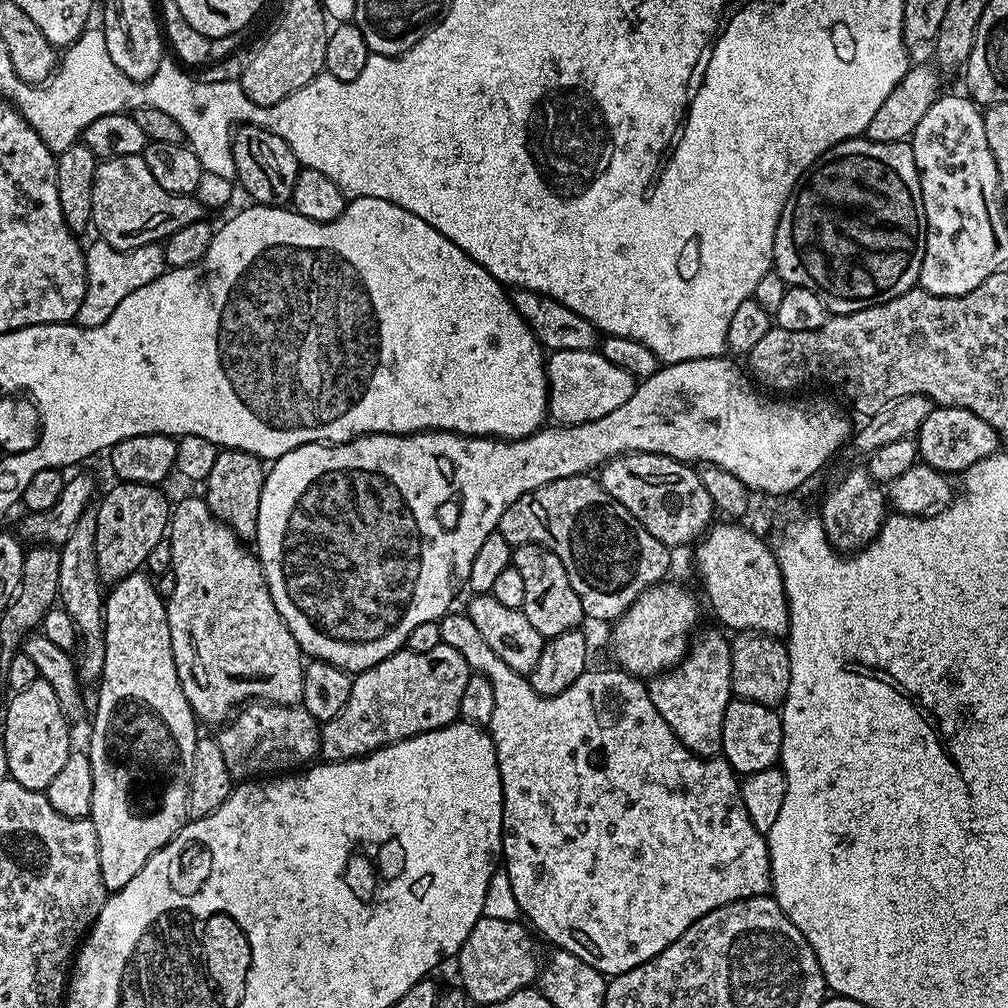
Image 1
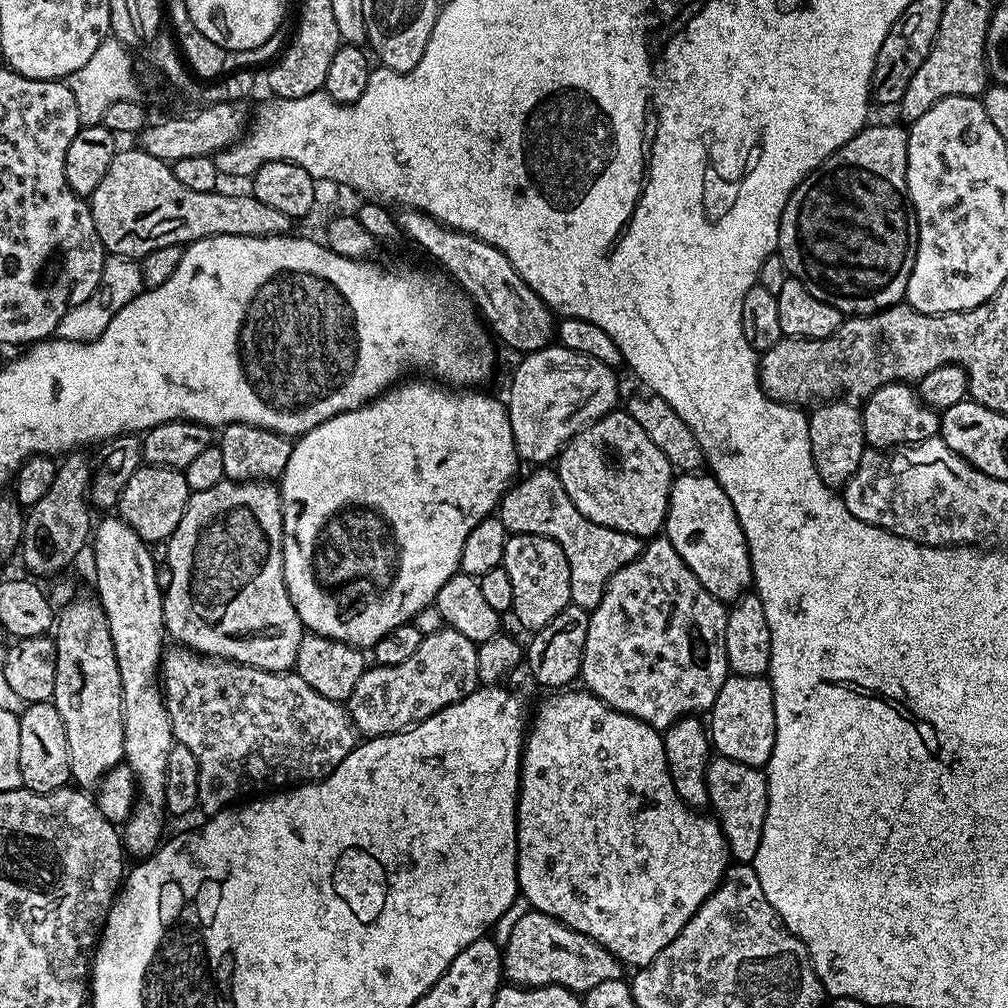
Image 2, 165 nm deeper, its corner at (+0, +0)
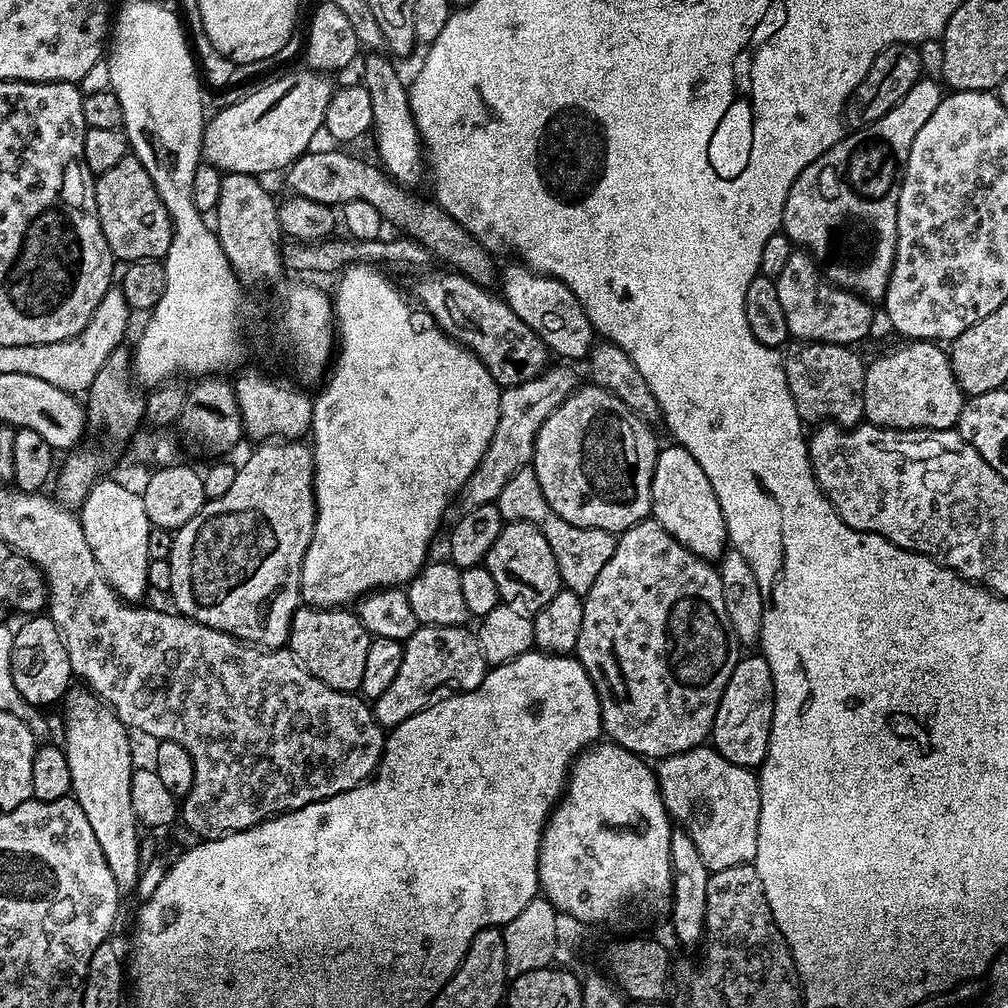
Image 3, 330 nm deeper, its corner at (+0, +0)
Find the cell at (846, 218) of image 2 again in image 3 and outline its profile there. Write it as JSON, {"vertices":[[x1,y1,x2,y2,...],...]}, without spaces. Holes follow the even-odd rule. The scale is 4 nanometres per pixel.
{"vertices":[[928,78,921,80,882,118,878,118,867,128,853,131,852,136,845,135,838,143,832,145,826,154,822,154,790,186,790,194,786,198,786,206,782,214,782,231,797,249,809,253,820,265,824,276,832,284,852,292,869,302,880,302,888,289,888,279,894,266,896,239,898,238,898,194,902,169,910,146,914,142,914,134,922,130,922,126,938,110,942,99,941,85]]}

